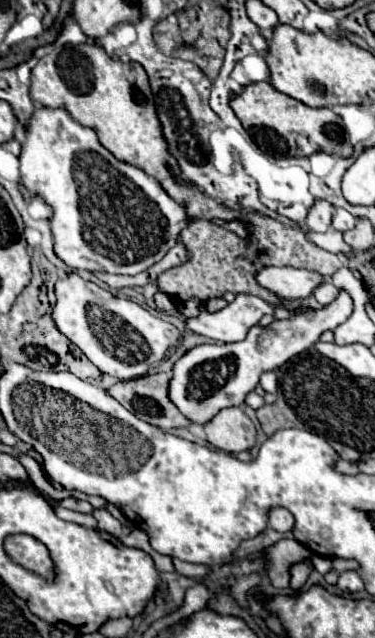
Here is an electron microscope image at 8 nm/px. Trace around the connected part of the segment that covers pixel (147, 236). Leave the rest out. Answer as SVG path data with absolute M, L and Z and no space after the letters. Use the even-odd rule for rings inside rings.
M39 106L33 110L33 116L27 122L27 138L25 144L21 146L21 154L19 154L19 162L21 162L21 182L23 186L31 192L31 194L39 194L45 198L47 204L51 204L53 208L53 216L51 216L51 230L53 230L53 240L55 240L55 254L69 266L75 270L93 270L93 272L109 272L109 274L139 274L143 270L147 270L149 266L157 264L175 244L177 244L177 236L181 234L181 228L189 226L189 216L185 212L183 204L177 204L163 188L161 184L157 184L157 180L153 180L153 176L145 174L143 170L125 164L121 160L117 160L107 148L103 148L103 144L97 140L97 134L83 126L77 124L69 112L65 112L65 108L45 108Z

